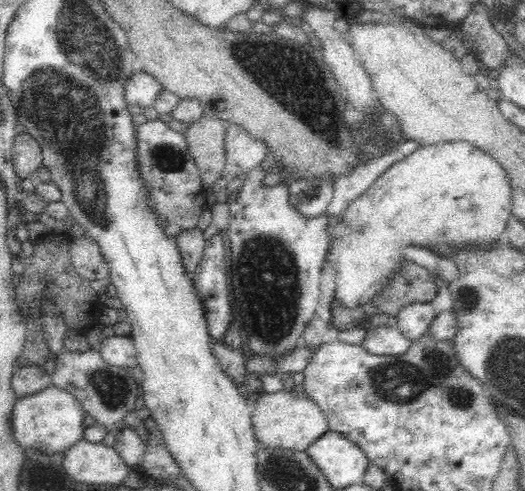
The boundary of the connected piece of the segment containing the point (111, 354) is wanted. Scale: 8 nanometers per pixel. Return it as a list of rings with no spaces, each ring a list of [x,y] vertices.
[[[130,336],[105,338],[99,349],[102,358],[112,366],[132,370],[137,365],[137,352]]]

